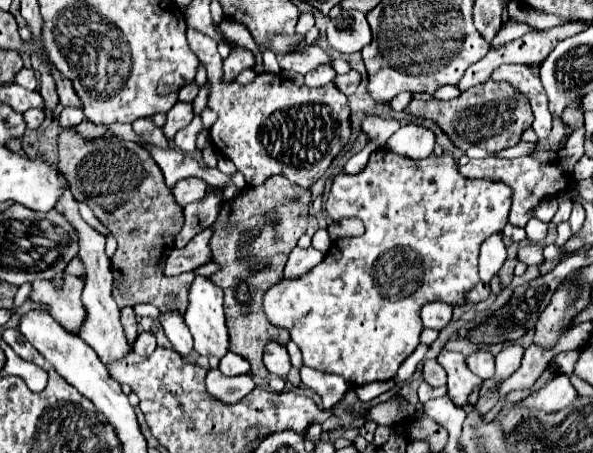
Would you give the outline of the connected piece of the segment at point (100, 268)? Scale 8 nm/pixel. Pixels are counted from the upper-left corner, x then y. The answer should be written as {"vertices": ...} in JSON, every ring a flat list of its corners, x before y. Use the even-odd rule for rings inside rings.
{"vertices":[[67,189,63,199,59,199,59,207,55,207,57,211,61,211,67,221,71,221,73,227,77,227,79,231,79,257,87,269,87,279,85,279,85,289,83,289,83,305,87,307,87,323,83,325,83,331,79,333,79,337,99,355,99,359,107,365,113,363,115,359,121,359,123,355,129,353,127,347,127,339,123,335,123,327,119,323,119,305,115,303,113,295,111,295,111,287,113,287,113,275,111,275,111,261,105,255,105,237,99,235,91,225,87,225,79,211,77,211,77,201,73,199,71,191]]}

